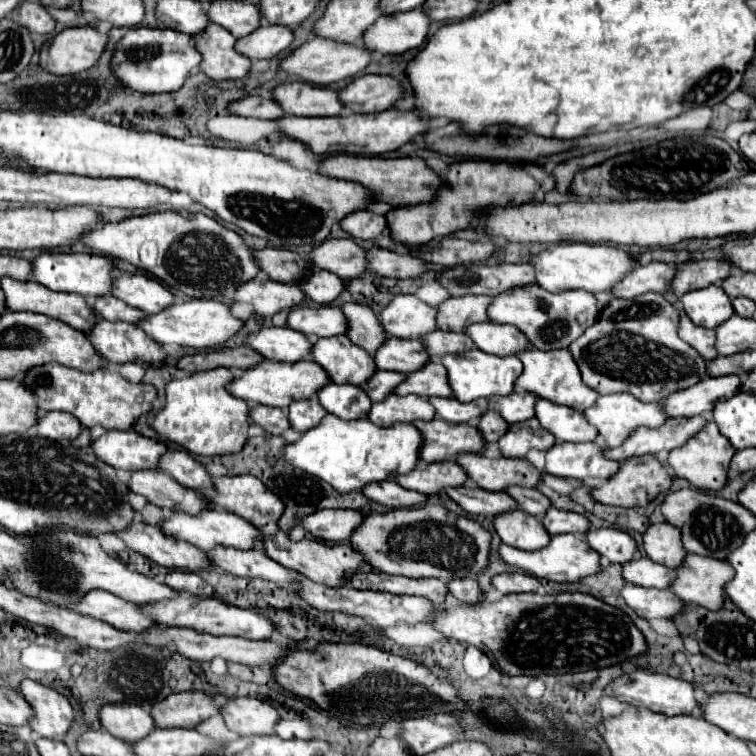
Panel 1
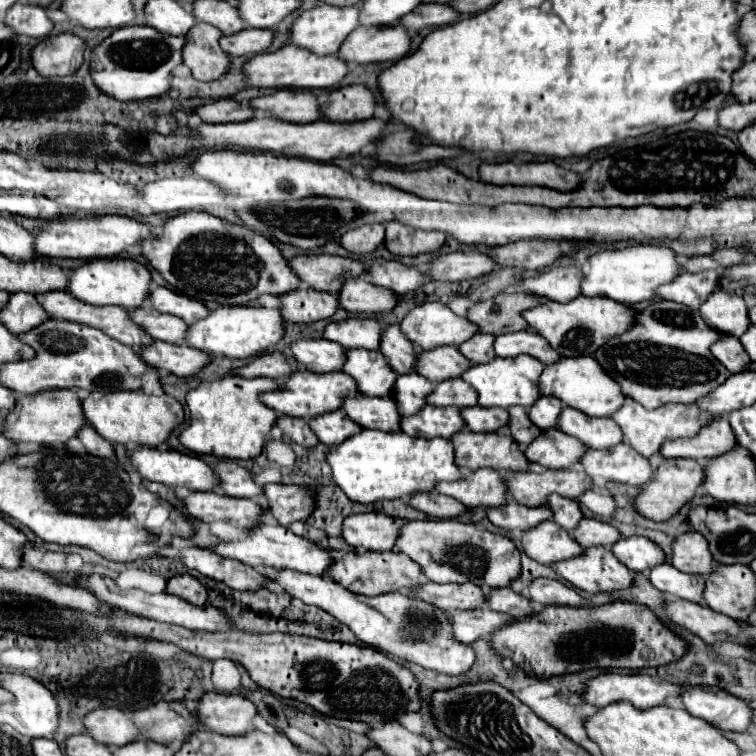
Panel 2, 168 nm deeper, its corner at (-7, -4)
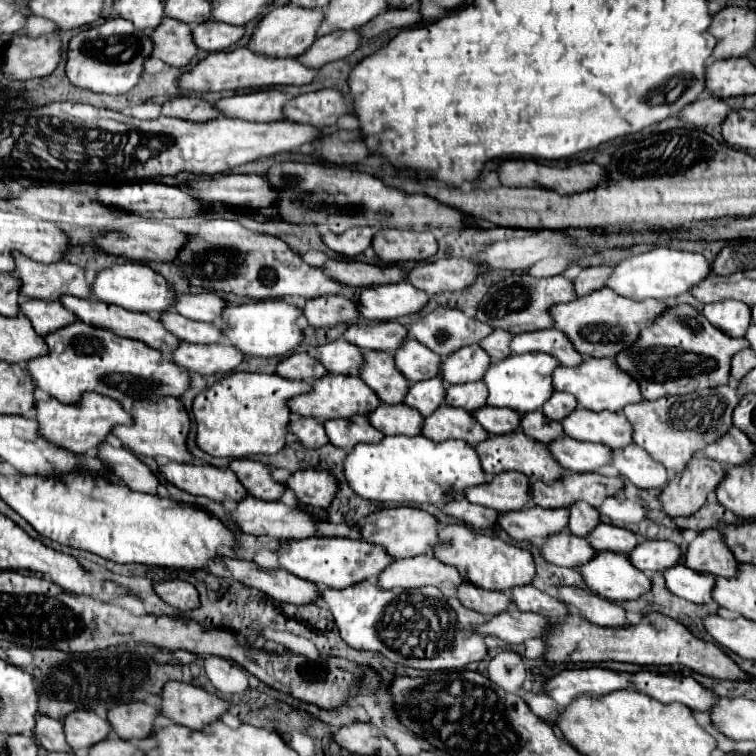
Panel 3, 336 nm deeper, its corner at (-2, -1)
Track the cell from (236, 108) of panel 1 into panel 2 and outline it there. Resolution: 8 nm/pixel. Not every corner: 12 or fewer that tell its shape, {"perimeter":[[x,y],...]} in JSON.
{"perimeter":[[234,98],[200,106],[196,114],[204,122],[246,122],[256,110],[250,102]]}

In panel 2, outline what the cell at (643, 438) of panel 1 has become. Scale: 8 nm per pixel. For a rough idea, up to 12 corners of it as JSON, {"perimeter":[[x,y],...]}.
{"perimeter":[[726,416],[692,438],[664,440],[664,458],[706,458],[736,446]]}

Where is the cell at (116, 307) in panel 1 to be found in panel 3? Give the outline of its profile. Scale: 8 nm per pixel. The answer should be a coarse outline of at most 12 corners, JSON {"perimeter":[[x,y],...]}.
{"perimeter":[[161,315],[163,325],[187,343],[221,343],[217,323]]}

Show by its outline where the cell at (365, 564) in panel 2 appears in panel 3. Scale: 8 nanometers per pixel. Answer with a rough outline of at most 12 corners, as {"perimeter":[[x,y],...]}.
{"perimeter":[[431,555],[395,559],[379,583],[393,587],[435,585],[455,595],[465,579]]}

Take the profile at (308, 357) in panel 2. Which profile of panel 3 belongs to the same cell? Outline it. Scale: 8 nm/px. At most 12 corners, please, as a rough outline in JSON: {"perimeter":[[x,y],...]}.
{"perimeter":[[345,341],[317,347],[319,361],[341,375],[357,375],[363,351]]}

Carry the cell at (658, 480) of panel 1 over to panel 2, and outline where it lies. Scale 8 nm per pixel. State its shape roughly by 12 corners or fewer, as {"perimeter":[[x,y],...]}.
{"perimeter":[[666,458],[634,496],[644,518],[664,522],[700,486],[702,464]]}

